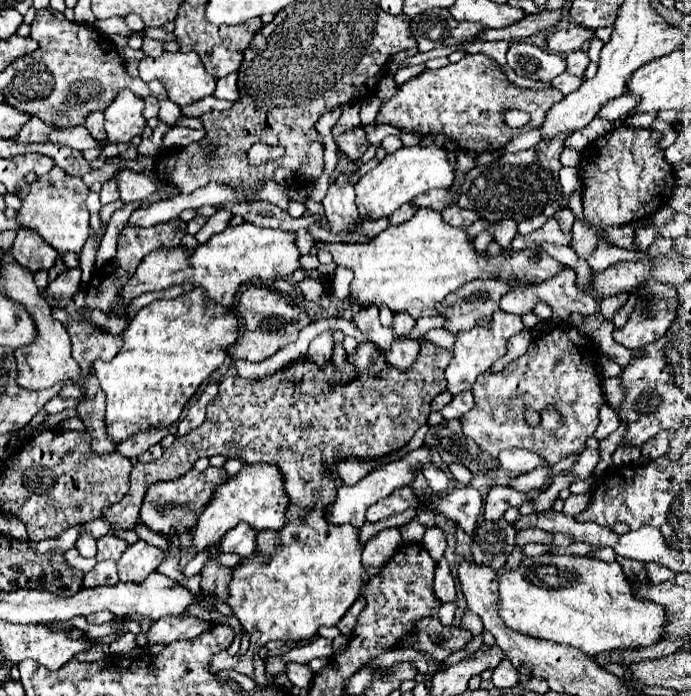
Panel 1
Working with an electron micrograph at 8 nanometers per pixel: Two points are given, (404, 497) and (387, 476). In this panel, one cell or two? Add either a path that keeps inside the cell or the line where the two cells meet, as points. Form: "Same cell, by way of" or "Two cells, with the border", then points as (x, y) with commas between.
Two cells, with the border (366, 521), (367, 510), (373, 504), (384, 500), (389, 494), (396, 492), (399, 488), (409, 485)

